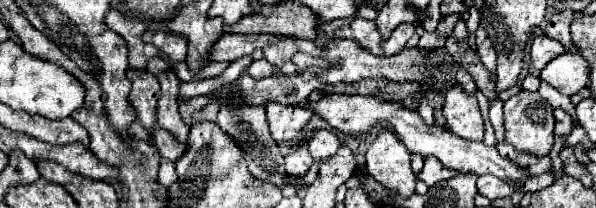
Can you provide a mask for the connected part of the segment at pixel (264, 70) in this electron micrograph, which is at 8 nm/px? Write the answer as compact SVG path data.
M260 59L260 61L252 61L252 65L248 67L248 73L254 79L264 79L264 77L272 77L274 75L274 67L268 65L268 61Z

